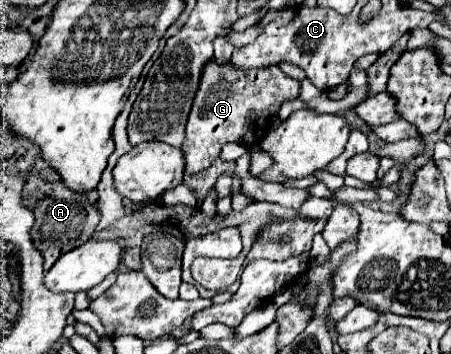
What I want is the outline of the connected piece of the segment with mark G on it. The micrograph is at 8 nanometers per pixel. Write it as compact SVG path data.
M207 63L201 75L199 91L193 101L193 109L187 121L187 135L181 151L185 155L185 173L195 175L207 169L221 153L225 143L243 143L251 125L251 143L255 145L269 131L271 115L277 115L285 101L301 95L301 83L287 77L279 67L265 67L257 71L233 69L227 65Z

